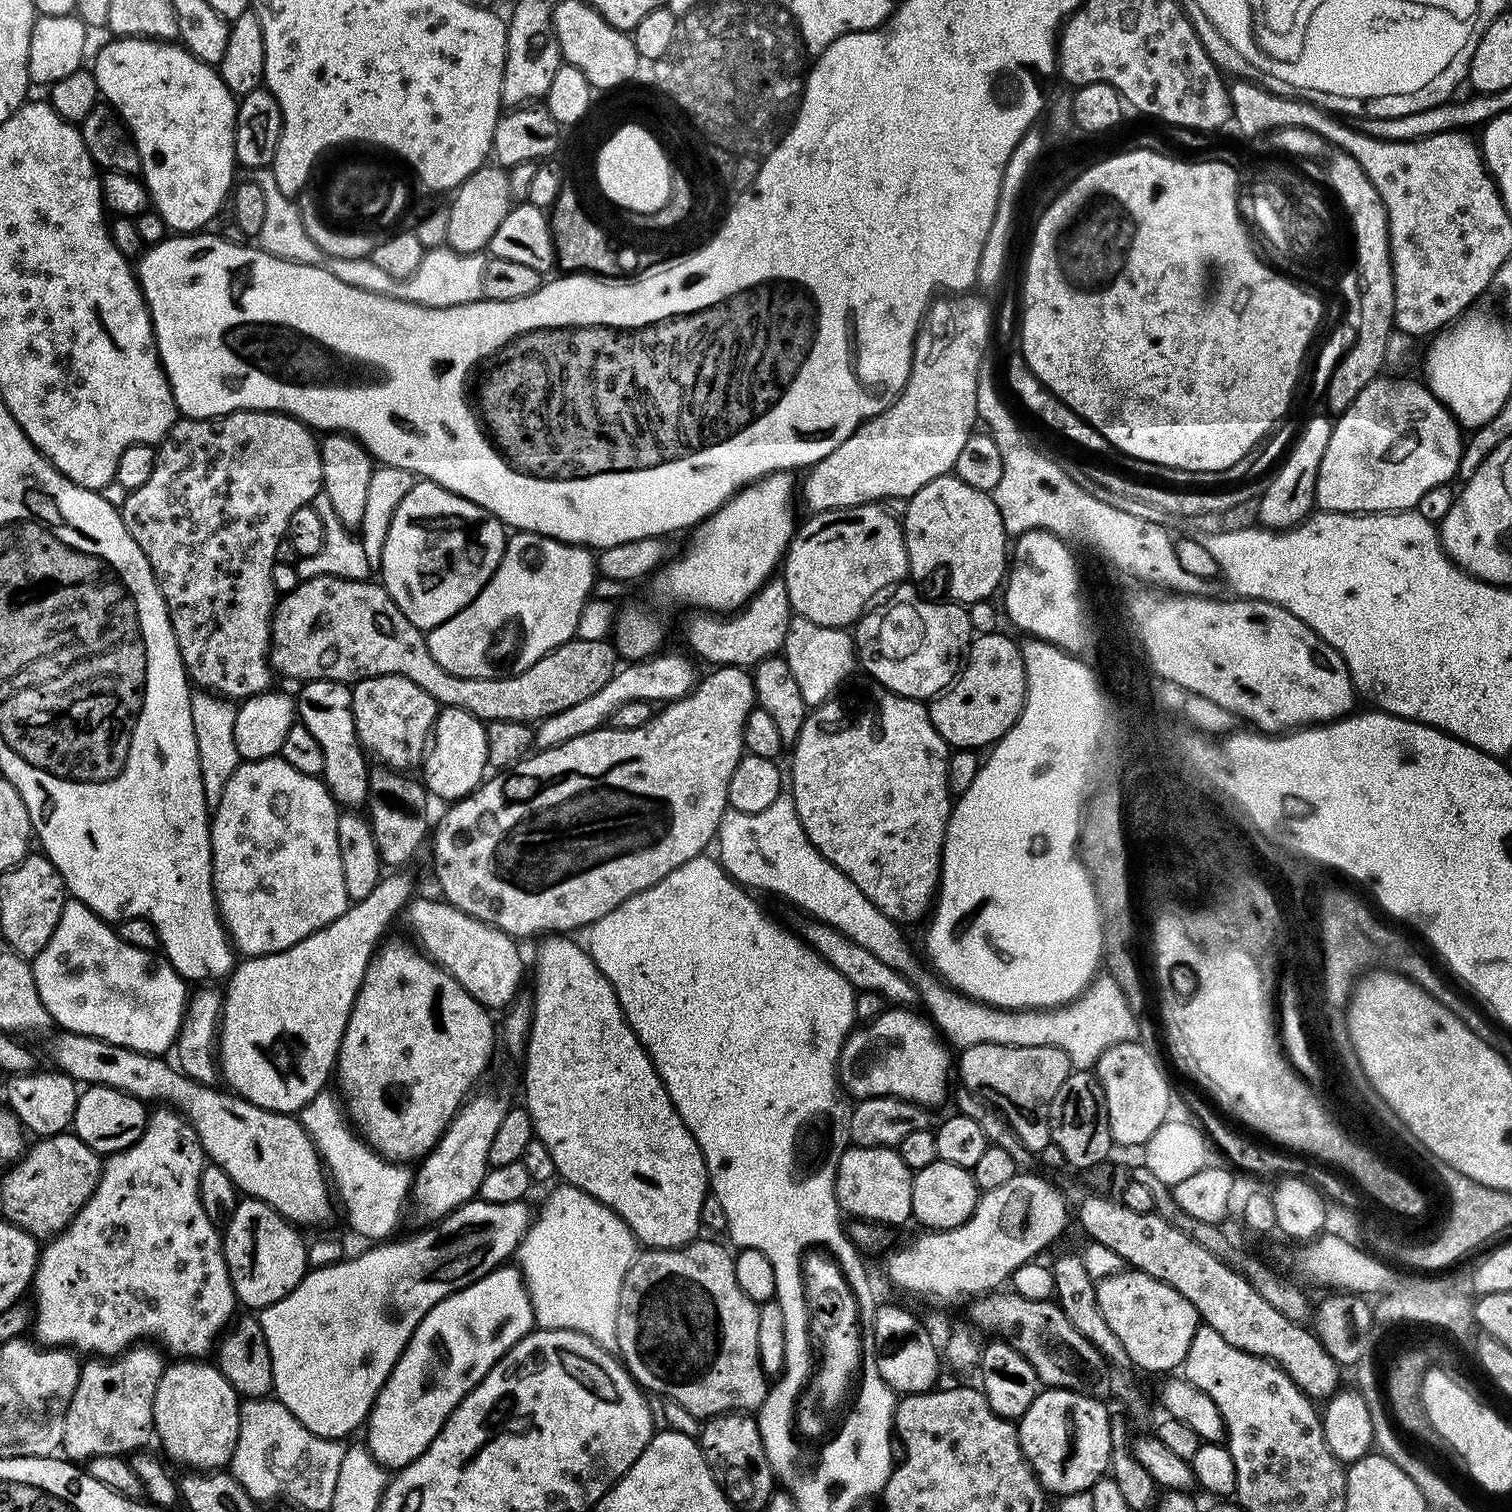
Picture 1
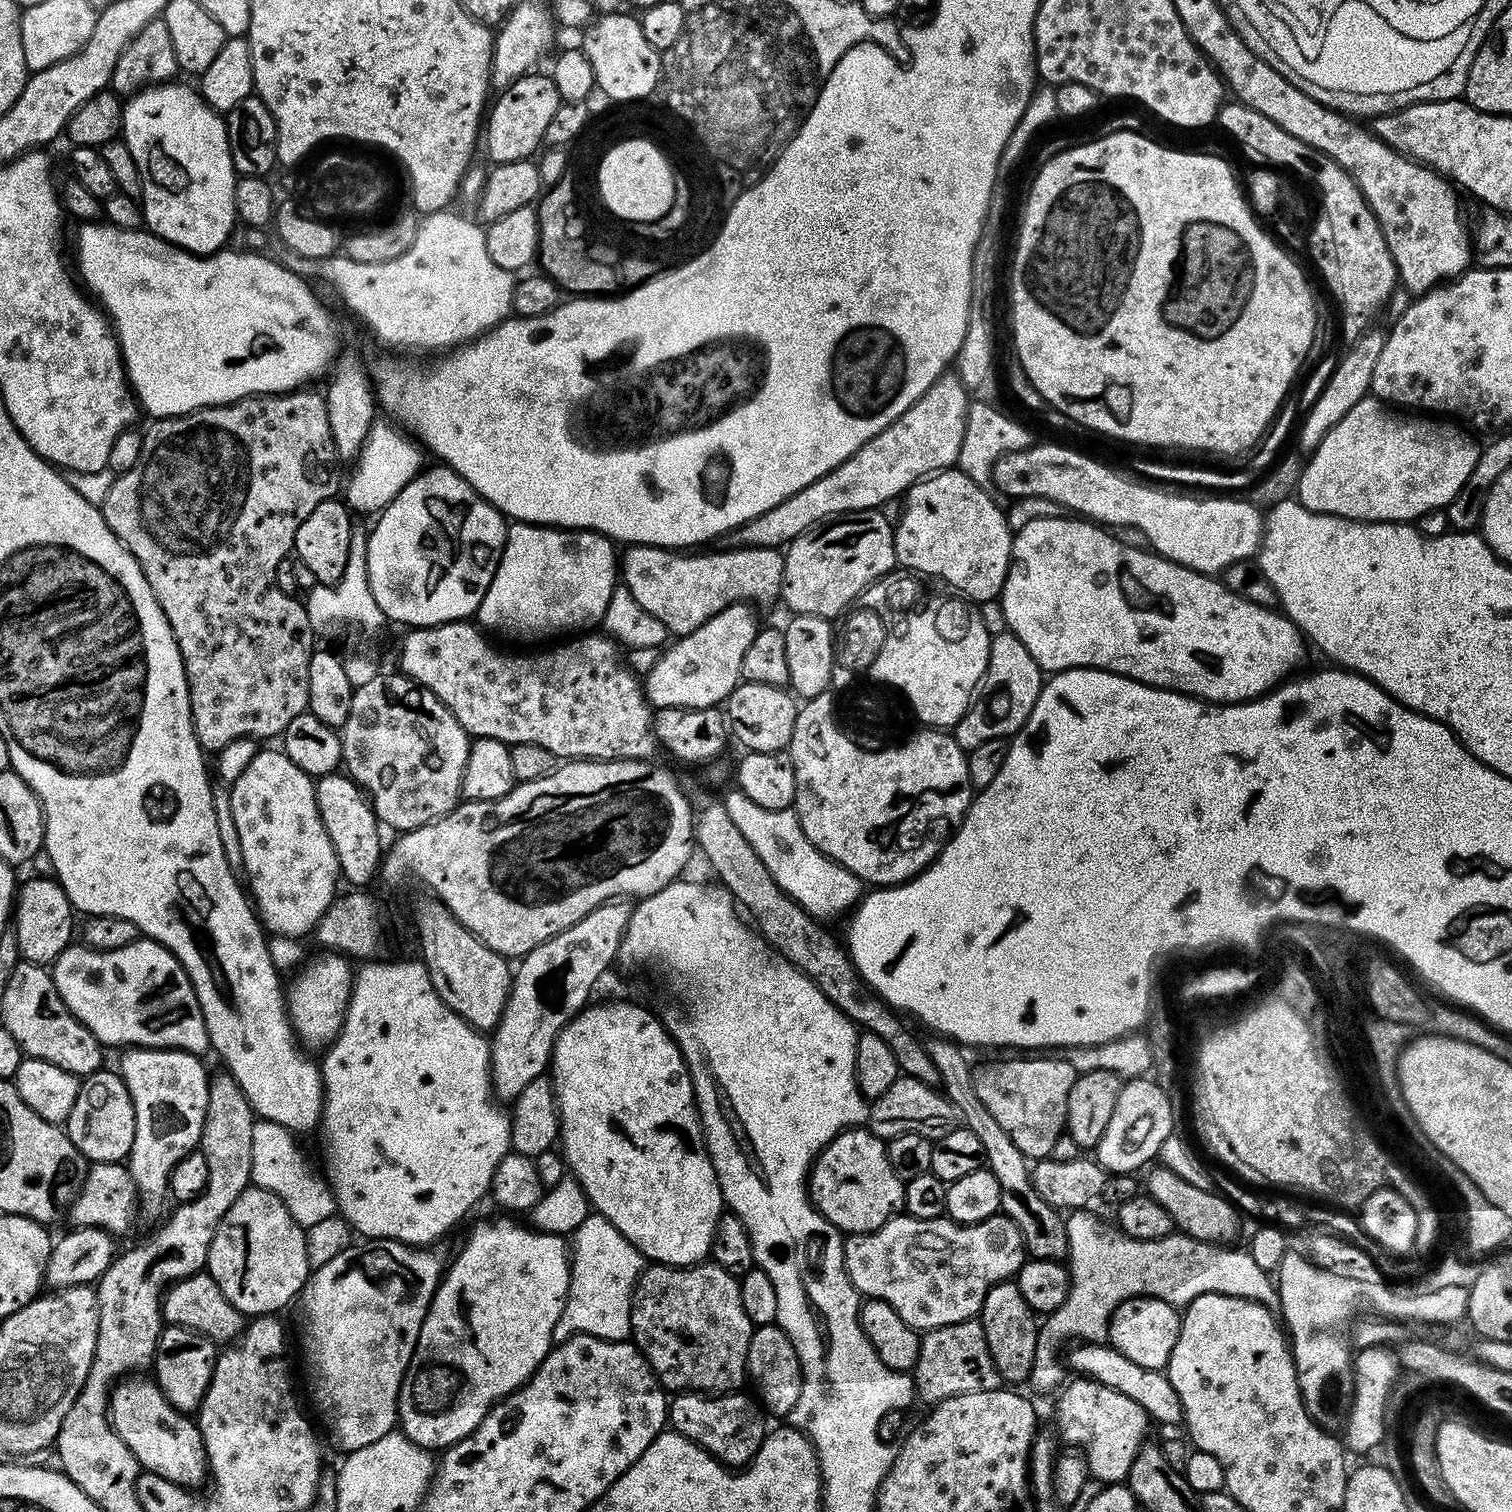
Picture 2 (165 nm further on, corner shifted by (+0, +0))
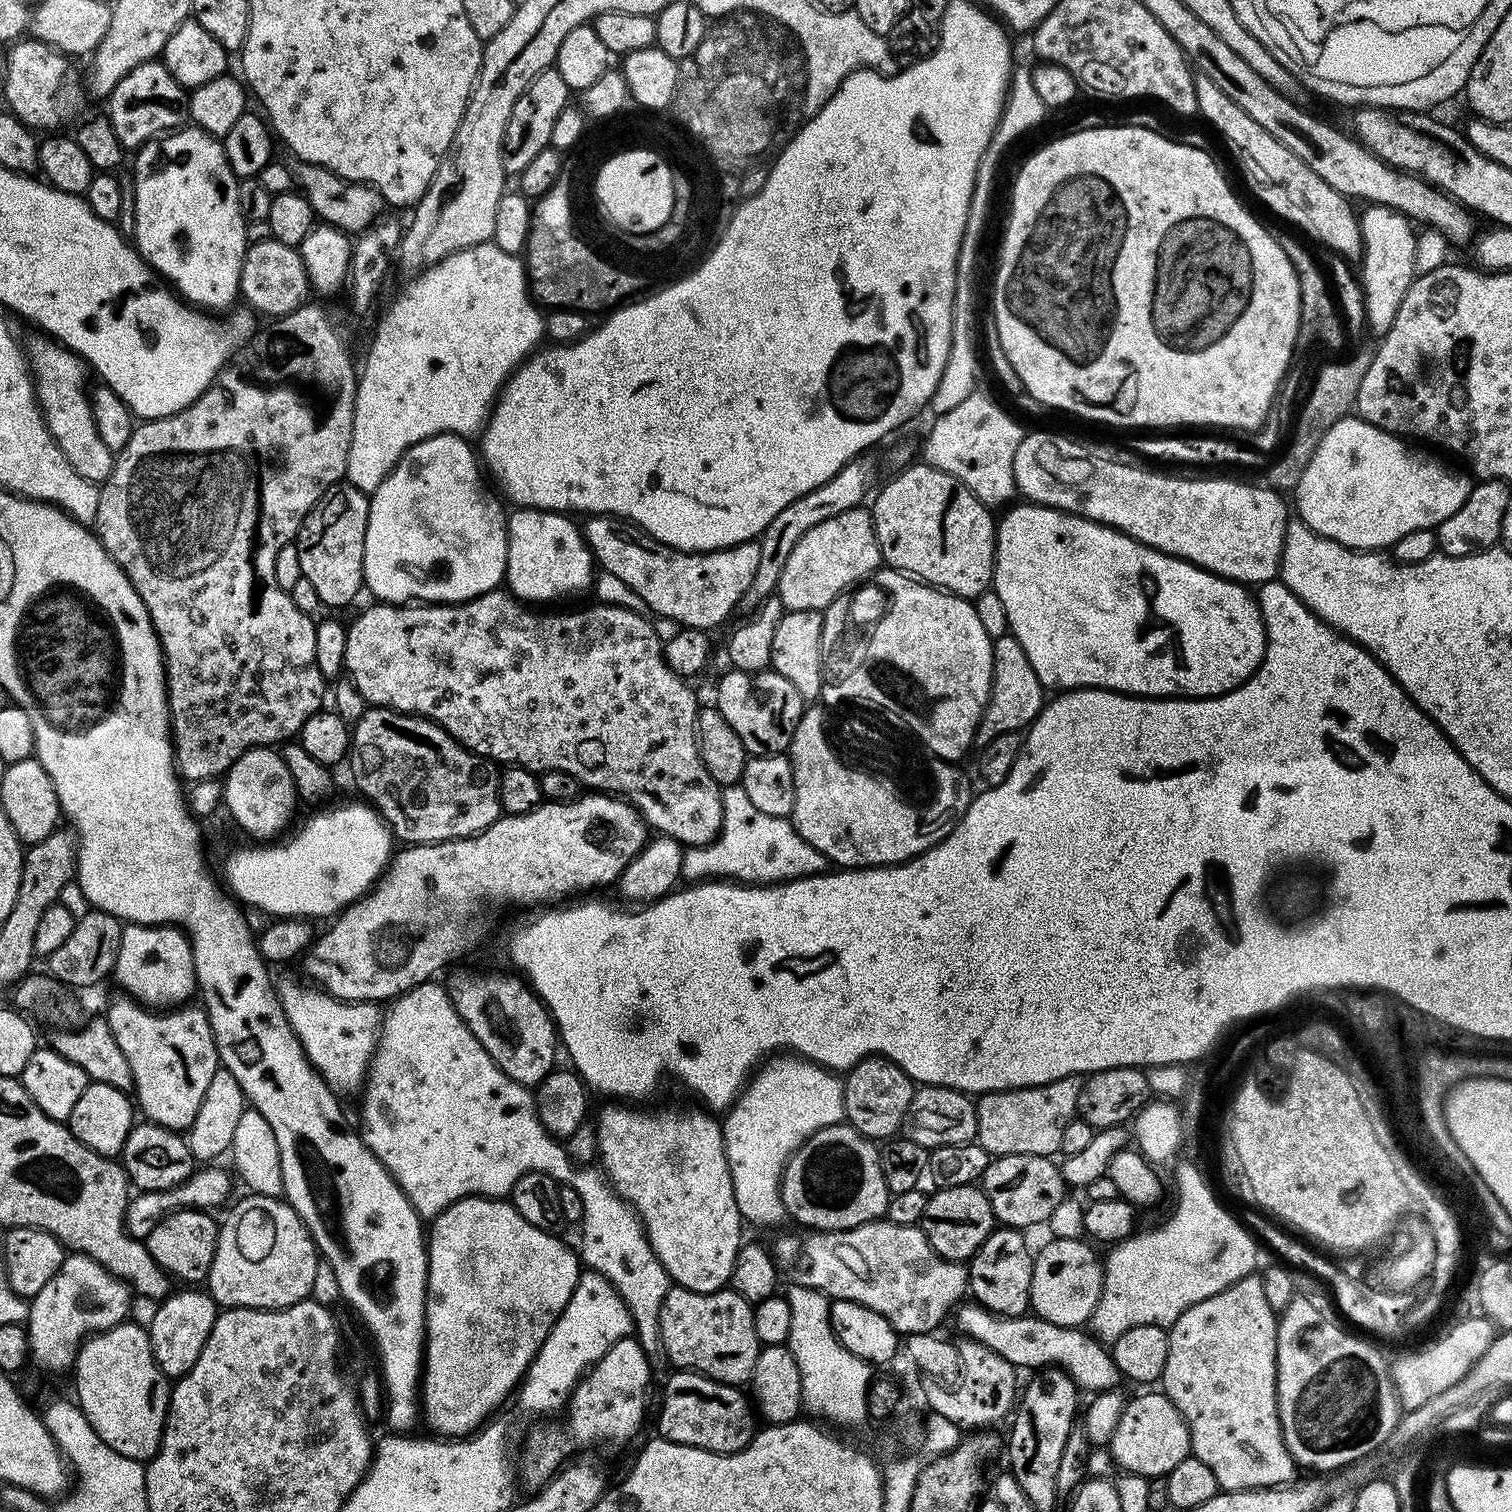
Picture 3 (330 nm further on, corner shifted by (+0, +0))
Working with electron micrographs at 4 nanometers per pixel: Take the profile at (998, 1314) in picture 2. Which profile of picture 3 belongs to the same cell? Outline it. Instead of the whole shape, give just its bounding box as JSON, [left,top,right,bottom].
[967,1226,1034,1316]

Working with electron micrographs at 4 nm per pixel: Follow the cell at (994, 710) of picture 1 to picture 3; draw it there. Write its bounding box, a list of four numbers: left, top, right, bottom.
[975,635,1046,746]

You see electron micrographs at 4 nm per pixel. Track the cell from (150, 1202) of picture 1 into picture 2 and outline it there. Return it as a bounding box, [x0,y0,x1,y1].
[118,1047,210,1217]

